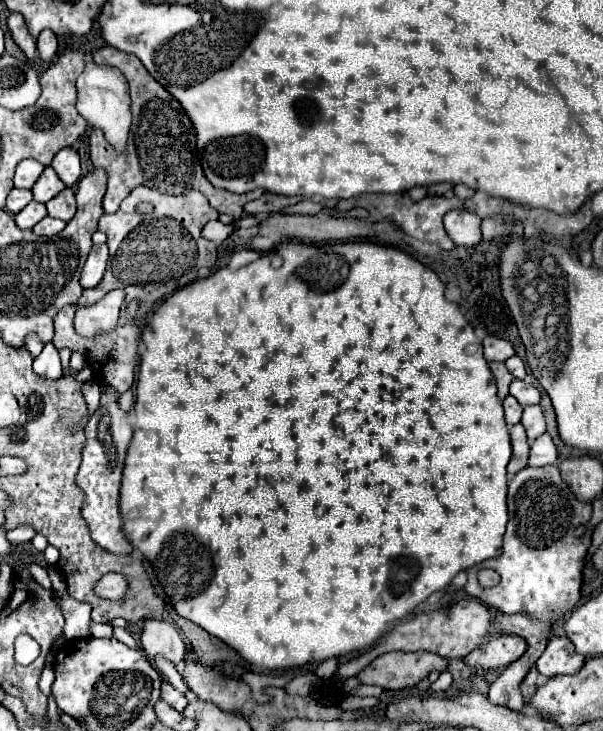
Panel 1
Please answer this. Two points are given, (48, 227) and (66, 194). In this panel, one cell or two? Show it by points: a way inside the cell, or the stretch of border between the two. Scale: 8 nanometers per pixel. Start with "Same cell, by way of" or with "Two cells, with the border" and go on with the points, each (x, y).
Two cells, with the border (48, 216), (66, 222)

